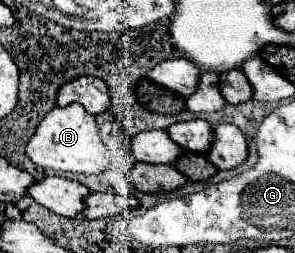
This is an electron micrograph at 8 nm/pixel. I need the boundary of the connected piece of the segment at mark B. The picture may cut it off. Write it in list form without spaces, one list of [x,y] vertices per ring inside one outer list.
[[[72,103],[68,107],[54,107],[50,113],[46,113],[26,145],[26,155],[32,159],[32,163],[36,163],[42,169],[90,175],[102,173],[110,161],[108,151],[100,141],[94,115],[86,113],[80,103]]]

